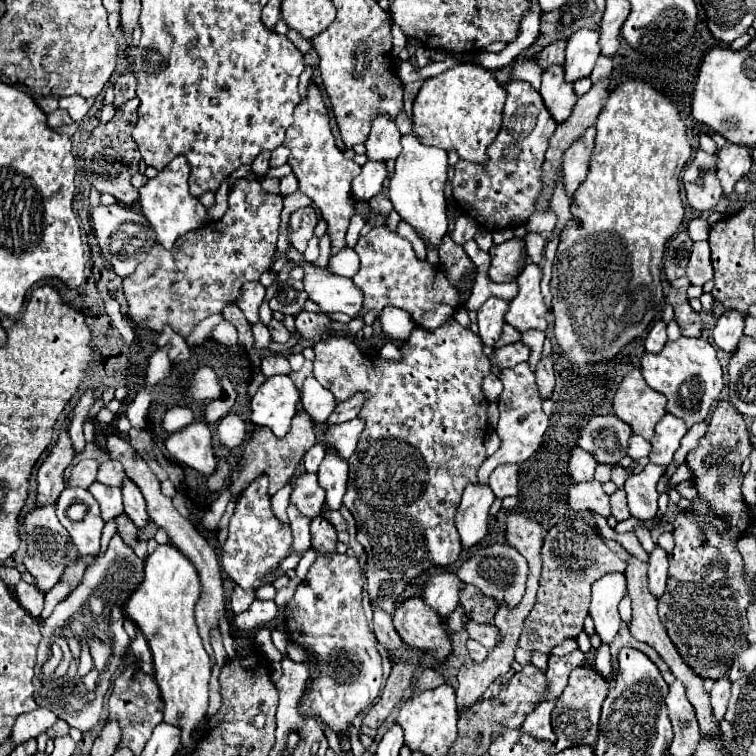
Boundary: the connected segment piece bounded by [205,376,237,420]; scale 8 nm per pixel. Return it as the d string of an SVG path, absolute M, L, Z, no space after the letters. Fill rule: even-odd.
M222 377L220 384L224 395L215 398L215 400L211 400L211 402L207 404L207 408L205 408L205 418L207 418L207 420L219 420L219 418L227 416L237 397L237 392L227 377Z

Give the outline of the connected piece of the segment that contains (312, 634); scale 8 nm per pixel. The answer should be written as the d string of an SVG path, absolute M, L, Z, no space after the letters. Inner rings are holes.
M321 554L309 568L303 582L297 586L293 600L285 608L285 622L289 630L289 640L303 646L305 650L313 652L319 662L319 676L311 682L309 690L305 692L301 714L313 716L321 724L329 724L337 734L347 734L347 726L355 720L359 712L365 712L375 698L379 696L381 680L383 680L383 666L381 666L381 652L367 626L367 618L363 612L363 584L365 576L355 556L347 554Z

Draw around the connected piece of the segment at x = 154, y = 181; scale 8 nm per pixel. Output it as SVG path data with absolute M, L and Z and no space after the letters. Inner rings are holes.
M177 156L173 158L173 162L169 162L169 166L165 166L165 170L159 170L159 174L155 178L149 178L139 190L141 210L145 218L151 222L151 226L155 228L157 242L167 250L175 244L175 240L181 234L201 228L207 222L205 206L199 202L199 198L193 198L189 194L187 180L189 180L189 162L185 156Z

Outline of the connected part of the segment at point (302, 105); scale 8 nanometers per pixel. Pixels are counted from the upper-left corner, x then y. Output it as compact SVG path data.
M315 82L309 84L307 96L295 106L293 124L287 130L283 146L291 150L289 164L299 180L299 190L315 202L315 206L321 210L321 216L329 224L327 232L331 236L331 254L335 254L345 246L345 230L349 226L351 214L355 212L355 202L351 196L351 180L361 172L361 166L345 158L345 154L337 148L329 124L329 110Z

